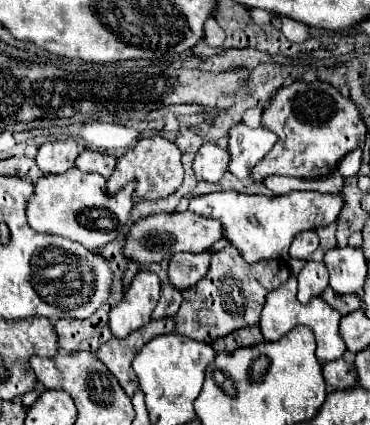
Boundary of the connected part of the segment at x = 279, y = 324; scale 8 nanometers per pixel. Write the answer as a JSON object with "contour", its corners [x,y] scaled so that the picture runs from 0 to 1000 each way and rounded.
{"contour":[[[786,647],[776,656],[776,666],[765,666],[759,675],[738,680],[732,689],[722,689],[722,708],[705,736],[705,755],[700,755],[700,774],[711,784],[716,802],[754,802],[754,793],[765,793],[781,774],[803,769],[803,765],[824,765],[851,784],[857,798],[857,845],[862,854],[884,854],[900,845],[922,845],[927,831],[938,826],[927,812],[927,798],[916,793],[916,751],[922,741],[895,727],[873,704],[841,704],[830,718],[803,708],[803,656]]]}

